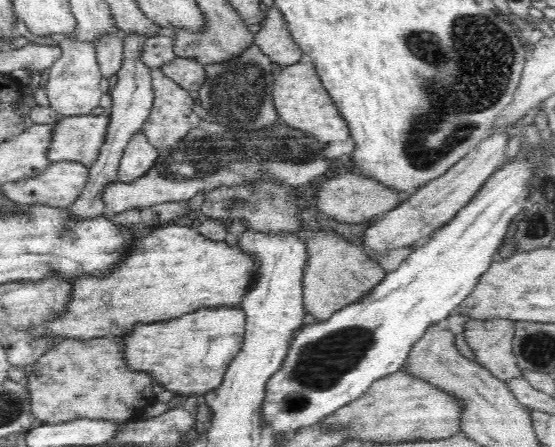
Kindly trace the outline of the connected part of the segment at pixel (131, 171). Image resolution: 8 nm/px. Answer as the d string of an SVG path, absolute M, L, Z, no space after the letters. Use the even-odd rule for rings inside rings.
M142 131L134 134L120 159L117 183L132 183L142 178L158 157L159 149L151 145Z

